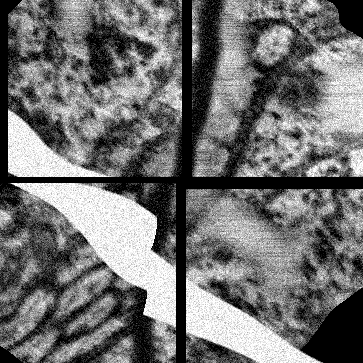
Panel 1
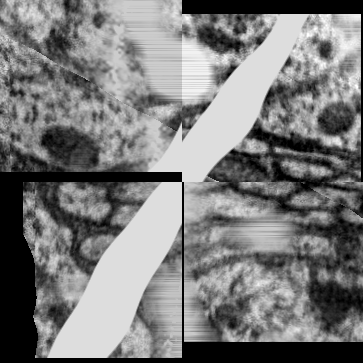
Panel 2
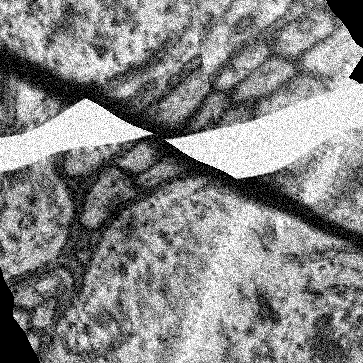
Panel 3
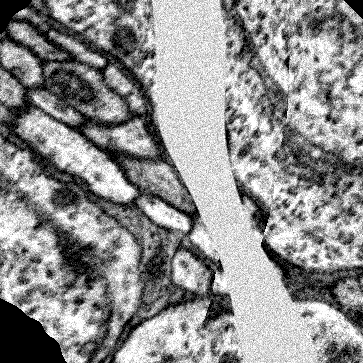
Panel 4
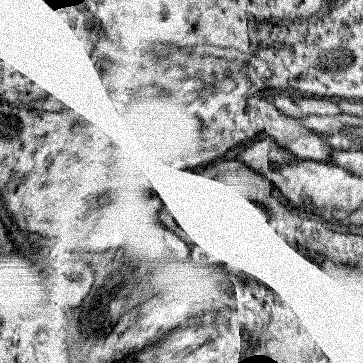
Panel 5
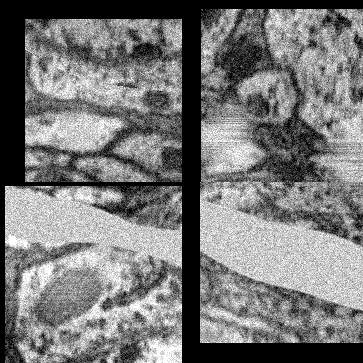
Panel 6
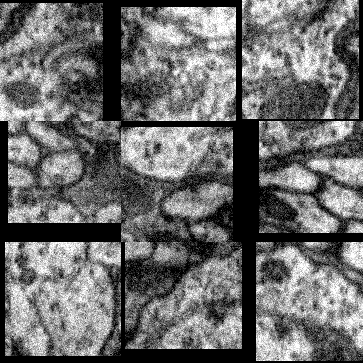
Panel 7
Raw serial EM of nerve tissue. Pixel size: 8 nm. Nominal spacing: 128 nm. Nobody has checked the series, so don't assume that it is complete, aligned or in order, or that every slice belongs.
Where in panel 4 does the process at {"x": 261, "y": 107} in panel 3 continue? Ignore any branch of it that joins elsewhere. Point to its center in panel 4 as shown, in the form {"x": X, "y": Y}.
{"x": 24, "y": 65}

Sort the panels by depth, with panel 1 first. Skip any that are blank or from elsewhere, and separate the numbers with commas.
1, 2, 3, 4, 5, 6, 7

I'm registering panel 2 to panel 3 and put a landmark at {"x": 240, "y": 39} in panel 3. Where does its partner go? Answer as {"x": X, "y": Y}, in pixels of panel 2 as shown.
{"x": 353, "y": 243}

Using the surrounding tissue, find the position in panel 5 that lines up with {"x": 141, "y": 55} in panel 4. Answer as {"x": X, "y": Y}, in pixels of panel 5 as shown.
{"x": 298, "y": 70}

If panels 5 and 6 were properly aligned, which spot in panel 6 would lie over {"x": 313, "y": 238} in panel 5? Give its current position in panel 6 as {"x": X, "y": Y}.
{"x": 108, "y": 92}

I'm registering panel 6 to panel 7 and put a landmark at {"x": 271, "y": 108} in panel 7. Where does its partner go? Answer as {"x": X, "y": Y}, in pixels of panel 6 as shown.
{"x": 104, "y": 282}

